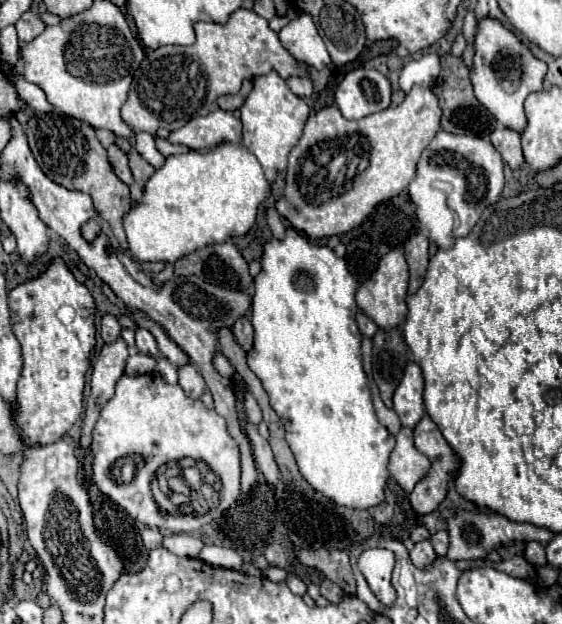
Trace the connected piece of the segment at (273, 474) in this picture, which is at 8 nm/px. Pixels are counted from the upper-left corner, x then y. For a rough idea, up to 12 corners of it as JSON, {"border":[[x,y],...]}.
{"border":[[254,424],[246,426],[258,470],[280,484],[280,468],[268,440]]}

